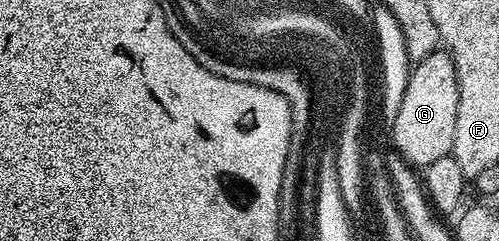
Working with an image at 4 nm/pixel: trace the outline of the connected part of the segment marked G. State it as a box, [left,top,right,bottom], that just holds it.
[392,52,460,167]

